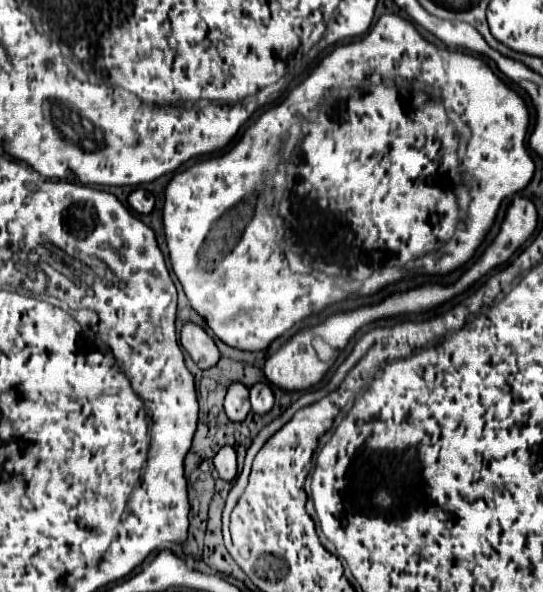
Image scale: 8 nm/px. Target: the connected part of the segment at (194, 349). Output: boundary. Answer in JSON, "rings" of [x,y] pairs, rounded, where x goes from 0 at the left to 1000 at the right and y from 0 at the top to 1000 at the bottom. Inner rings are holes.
{"rings":[[[350,544],[339,547],[331,561],[331,581],[350,598],[350,605],[361,611],[361,618],[372,625],[398,618],[405,608],[405,595],[394,574],[376,561],[376,554],[361,547],[350,547]]]}

